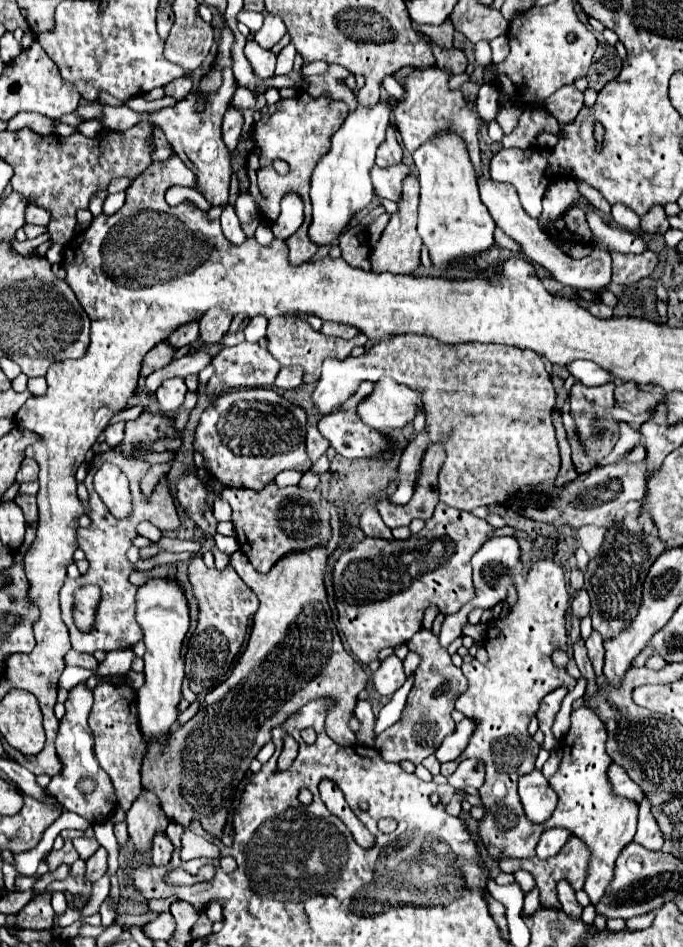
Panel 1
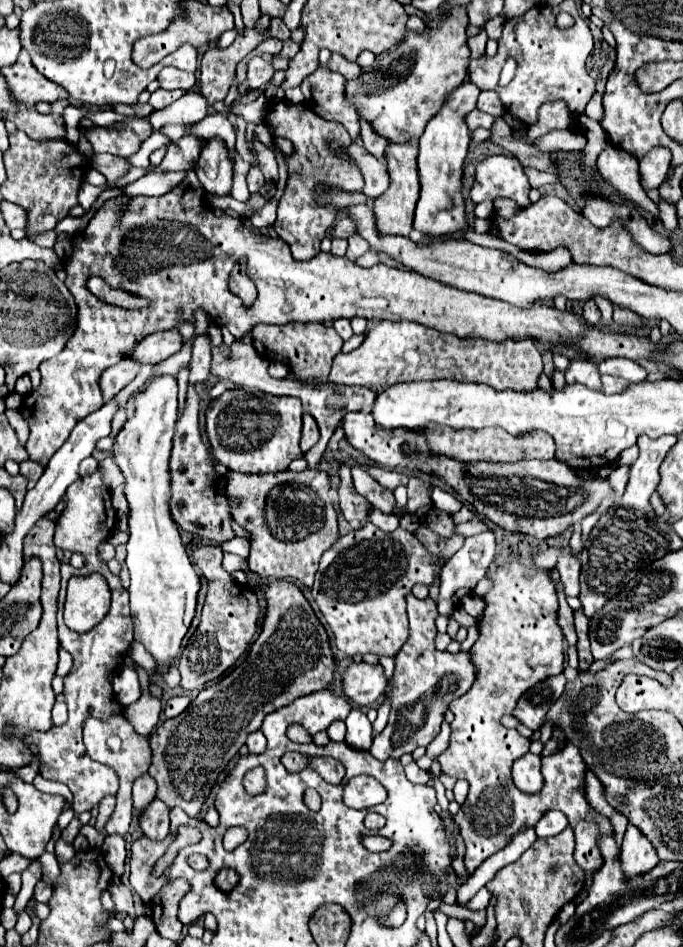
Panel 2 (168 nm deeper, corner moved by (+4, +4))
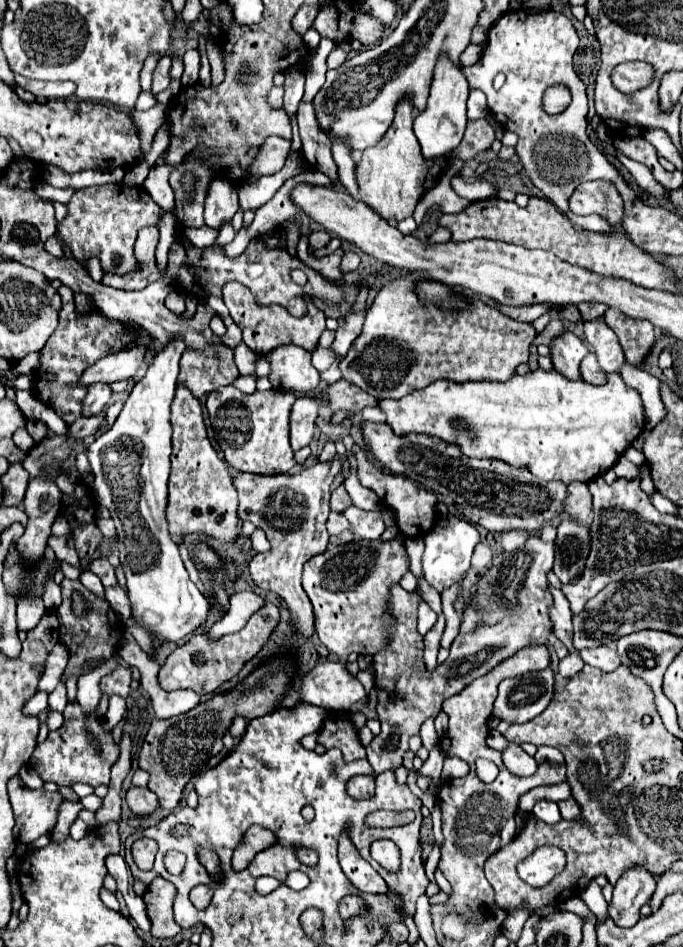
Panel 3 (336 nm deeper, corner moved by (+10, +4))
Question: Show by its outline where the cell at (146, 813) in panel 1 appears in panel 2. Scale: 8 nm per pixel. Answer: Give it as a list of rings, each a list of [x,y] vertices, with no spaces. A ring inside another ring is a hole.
[[[143,774],[141,778],[135,780],[135,784],[133,784],[133,808],[137,814],[141,814],[153,802],[155,790],[157,790],[157,784],[149,774]]]

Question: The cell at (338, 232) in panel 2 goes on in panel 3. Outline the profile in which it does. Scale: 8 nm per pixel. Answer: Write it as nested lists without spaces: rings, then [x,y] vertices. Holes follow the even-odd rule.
[[[313,232],[309,236],[309,246],[315,248],[315,250],[319,250],[319,248],[325,248],[329,244],[329,240],[331,240],[329,232]]]

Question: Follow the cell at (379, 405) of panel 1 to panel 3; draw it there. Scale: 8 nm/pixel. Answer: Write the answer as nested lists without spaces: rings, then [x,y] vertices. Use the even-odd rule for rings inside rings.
[[[541,368],[531,370],[525,376],[515,374],[505,382],[473,380],[457,384],[437,380],[423,390],[403,396],[401,400],[381,400],[379,406],[397,436],[411,432],[437,436],[443,442],[459,446],[465,456],[503,460],[515,468],[527,468],[541,480],[561,480],[563,484],[571,484],[575,480],[591,482],[605,474],[645,428],[641,396],[633,388],[625,386],[623,378],[617,374],[609,374],[607,382],[601,386],[587,384],[585,380],[567,380],[561,378],[557,370]]]

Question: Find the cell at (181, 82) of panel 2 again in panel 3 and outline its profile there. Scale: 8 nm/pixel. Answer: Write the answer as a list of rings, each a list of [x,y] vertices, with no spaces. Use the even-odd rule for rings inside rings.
[[[161,58],[157,62],[157,68],[153,70],[153,82],[151,82],[153,94],[159,94],[169,86],[169,68],[171,68],[171,58]]]

